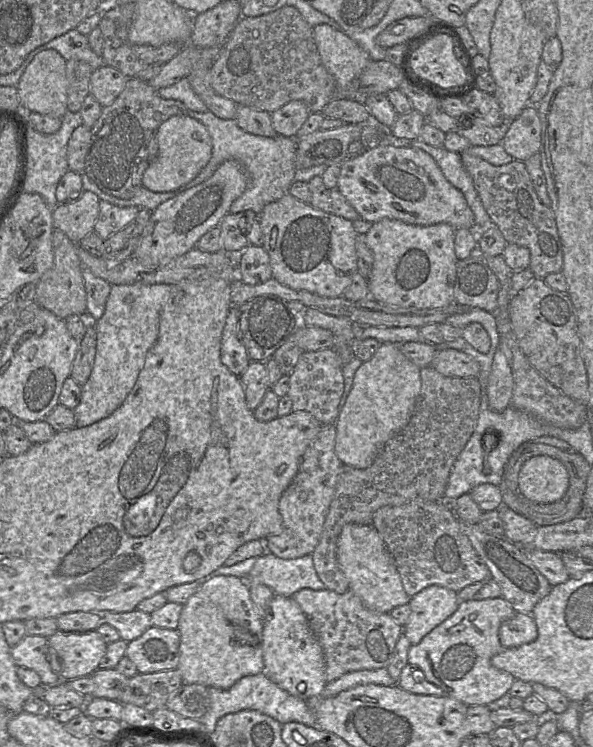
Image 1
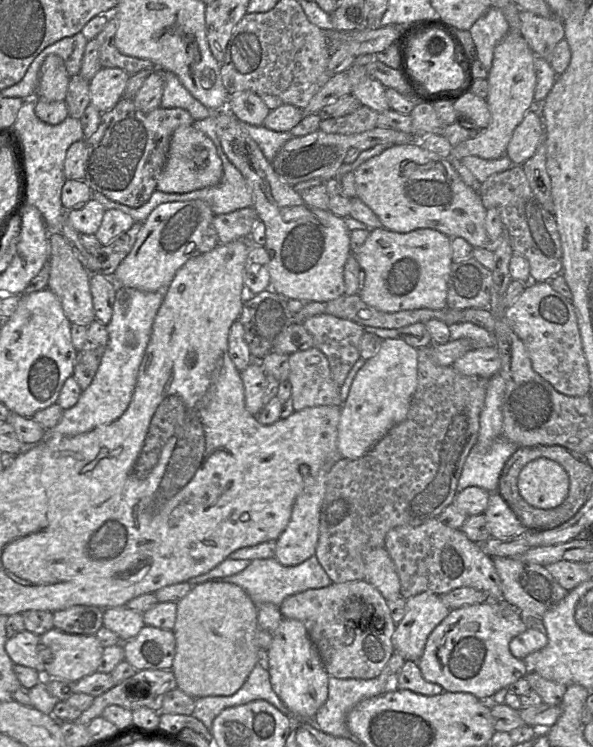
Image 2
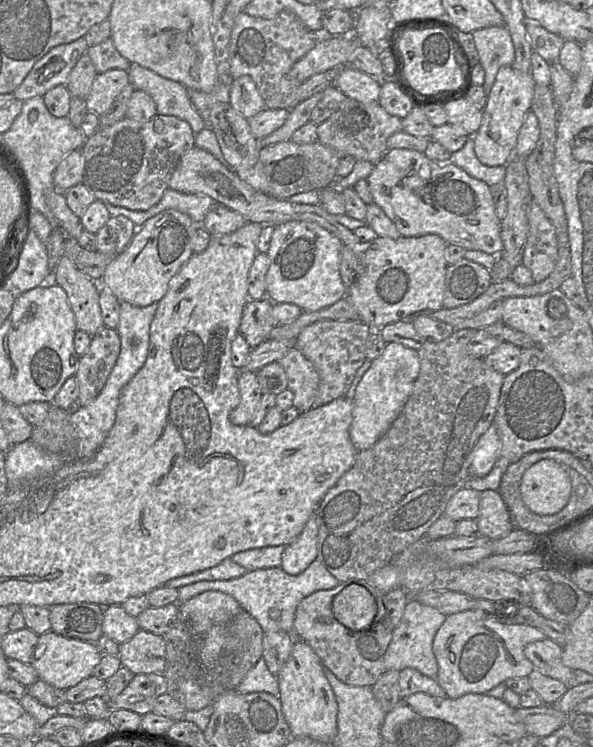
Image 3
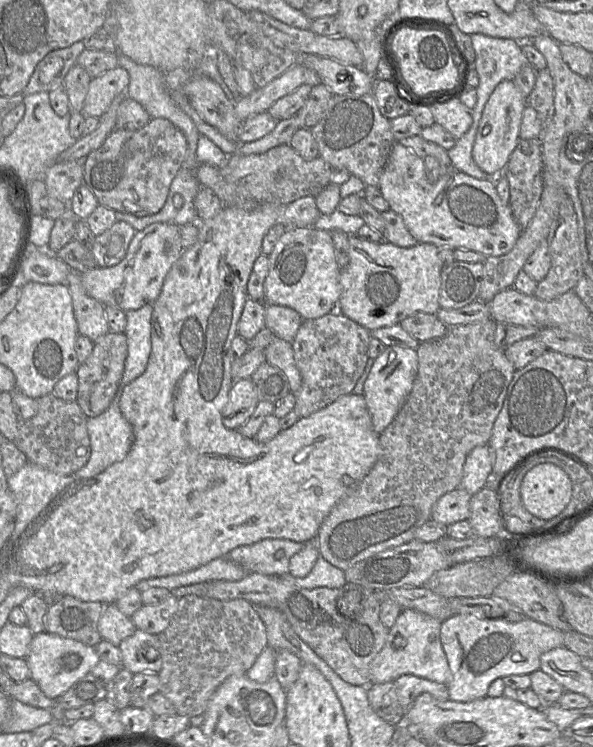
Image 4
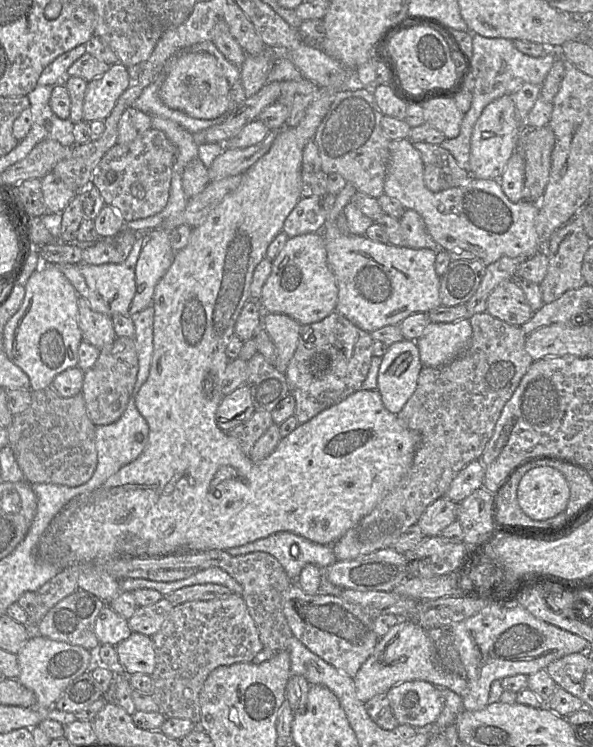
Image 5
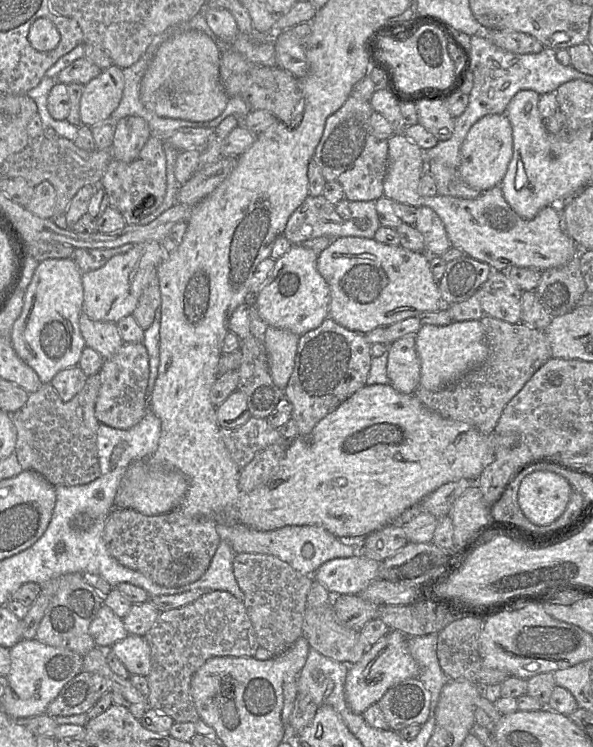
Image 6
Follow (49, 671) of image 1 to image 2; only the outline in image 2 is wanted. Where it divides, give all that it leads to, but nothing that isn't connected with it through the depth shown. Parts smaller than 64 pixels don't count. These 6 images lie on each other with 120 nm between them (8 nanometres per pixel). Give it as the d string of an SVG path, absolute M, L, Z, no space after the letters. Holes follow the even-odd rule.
M24 630L7 639L5 650L14 664L33 668L44 675L44 663L38 652L39 644L39 635Z

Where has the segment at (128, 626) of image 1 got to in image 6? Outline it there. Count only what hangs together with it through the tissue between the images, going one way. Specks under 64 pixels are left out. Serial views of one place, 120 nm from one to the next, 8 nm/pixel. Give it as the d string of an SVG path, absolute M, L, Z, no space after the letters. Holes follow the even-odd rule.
M103 605L89 626L89 634L97 647L108 649L115 642L124 639L128 632L122 619Z

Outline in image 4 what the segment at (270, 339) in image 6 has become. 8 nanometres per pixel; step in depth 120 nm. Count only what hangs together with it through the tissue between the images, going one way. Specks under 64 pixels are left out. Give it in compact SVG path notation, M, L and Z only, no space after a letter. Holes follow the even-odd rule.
M265 304L265 326L275 337L292 343L303 318L293 308L276 304Z

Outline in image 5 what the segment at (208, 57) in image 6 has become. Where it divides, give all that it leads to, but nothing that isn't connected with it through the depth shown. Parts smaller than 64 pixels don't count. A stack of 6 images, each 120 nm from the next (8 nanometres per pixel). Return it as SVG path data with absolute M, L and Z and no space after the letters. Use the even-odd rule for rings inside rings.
M181 51L170 58L169 72L161 85L159 96L171 109L180 110L193 118L212 120L229 112L229 89L230 85L213 55Z

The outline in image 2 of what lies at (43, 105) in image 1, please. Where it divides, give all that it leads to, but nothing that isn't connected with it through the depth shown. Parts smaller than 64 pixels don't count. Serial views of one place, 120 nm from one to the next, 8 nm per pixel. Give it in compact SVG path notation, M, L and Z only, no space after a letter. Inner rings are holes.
M50 54L40 69L37 99L65 101L70 78L64 60L58 55Z

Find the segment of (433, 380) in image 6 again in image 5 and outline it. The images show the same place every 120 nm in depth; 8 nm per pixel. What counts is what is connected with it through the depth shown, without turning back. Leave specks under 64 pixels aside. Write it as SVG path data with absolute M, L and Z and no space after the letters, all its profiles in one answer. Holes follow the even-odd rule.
M468 318L451 323L430 323L415 341L422 366L440 367L459 356L469 345L472 326Z

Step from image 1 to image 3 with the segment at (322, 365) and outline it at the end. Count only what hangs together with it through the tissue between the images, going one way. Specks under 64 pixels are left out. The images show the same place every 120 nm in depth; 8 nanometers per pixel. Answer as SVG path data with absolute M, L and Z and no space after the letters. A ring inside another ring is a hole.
M295 347L278 361L284 368L288 386L293 393L293 406L300 413L314 407L320 377L313 364Z

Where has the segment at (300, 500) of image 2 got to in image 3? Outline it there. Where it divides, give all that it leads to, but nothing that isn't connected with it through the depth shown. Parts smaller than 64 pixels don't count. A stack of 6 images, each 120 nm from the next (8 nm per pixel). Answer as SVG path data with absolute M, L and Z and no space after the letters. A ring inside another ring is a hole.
M313 515L301 534L285 547L281 568L289 575L305 571L317 557L318 524Z

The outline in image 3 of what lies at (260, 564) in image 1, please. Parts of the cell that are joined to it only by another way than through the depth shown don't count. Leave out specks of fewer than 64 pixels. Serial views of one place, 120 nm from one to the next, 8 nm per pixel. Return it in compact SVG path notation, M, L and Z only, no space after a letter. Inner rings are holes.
M319 559L298 575L289 575L281 567L262 568L246 572L228 580L203 580L178 588L177 603L184 603L208 590L218 590L234 597L239 605L261 626L264 633L286 632L297 639L294 632L294 618L300 601L319 590L329 590L340 582L326 569Z

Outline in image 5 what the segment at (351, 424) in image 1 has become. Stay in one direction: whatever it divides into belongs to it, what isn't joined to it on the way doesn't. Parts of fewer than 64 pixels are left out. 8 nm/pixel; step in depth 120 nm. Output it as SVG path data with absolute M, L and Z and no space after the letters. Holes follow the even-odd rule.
M403 339L388 346L378 372L377 391L385 408L398 414L414 393L422 369L417 343Z

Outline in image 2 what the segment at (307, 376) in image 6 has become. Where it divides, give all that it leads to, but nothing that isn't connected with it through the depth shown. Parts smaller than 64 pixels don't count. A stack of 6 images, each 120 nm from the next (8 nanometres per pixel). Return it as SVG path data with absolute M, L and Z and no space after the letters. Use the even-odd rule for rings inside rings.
M329 314L312 316L303 325L312 335L315 348L328 358L331 377L341 387L360 358L360 340L365 333L364 326Z

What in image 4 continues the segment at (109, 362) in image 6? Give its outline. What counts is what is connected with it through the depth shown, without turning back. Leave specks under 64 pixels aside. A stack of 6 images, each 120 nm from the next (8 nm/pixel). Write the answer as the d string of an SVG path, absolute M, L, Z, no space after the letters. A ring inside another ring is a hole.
M109 330L93 341L91 354L79 363L75 373L78 379L76 402L87 417L104 412L116 395L124 372L127 357L127 338L124 333Z

